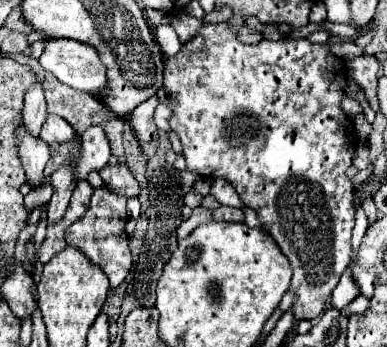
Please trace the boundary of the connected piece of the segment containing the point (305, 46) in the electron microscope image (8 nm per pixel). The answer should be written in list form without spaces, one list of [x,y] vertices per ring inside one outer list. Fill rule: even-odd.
[[[203,22],[199,34],[195,38],[191,38],[189,42],[183,44],[181,52],[173,58],[165,60],[165,94],[171,106],[171,130],[181,138],[183,144],[183,156],[187,162],[187,170],[201,174],[205,178],[223,178],[227,180],[235,192],[239,194],[239,198],[253,210],[265,210],[267,208],[267,218],[259,218],[265,228],[269,230],[271,238],[277,242],[277,246],[281,248],[281,252],[287,256],[287,260],[291,262],[291,266],[295,268],[293,272],[293,280],[291,280],[291,288],[295,292],[295,318],[297,320],[311,320],[317,318],[323,310],[325,310],[325,302],[331,296],[333,288],[337,286],[345,266],[349,264],[349,254],[351,254],[351,230],[355,224],[355,206],[353,206],[353,182],[345,176],[345,170],[351,166],[351,158],[355,152],[355,128],[353,122],[349,120],[349,116],[343,112],[341,108],[341,98],[343,98],[343,90],[347,86],[347,74],[343,74],[343,60],[337,58],[327,44],[311,44],[305,38],[299,40],[279,40],[279,42],[271,42],[271,40],[261,40],[259,44],[241,44],[237,40],[237,30],[231,28],[229,22]]]

